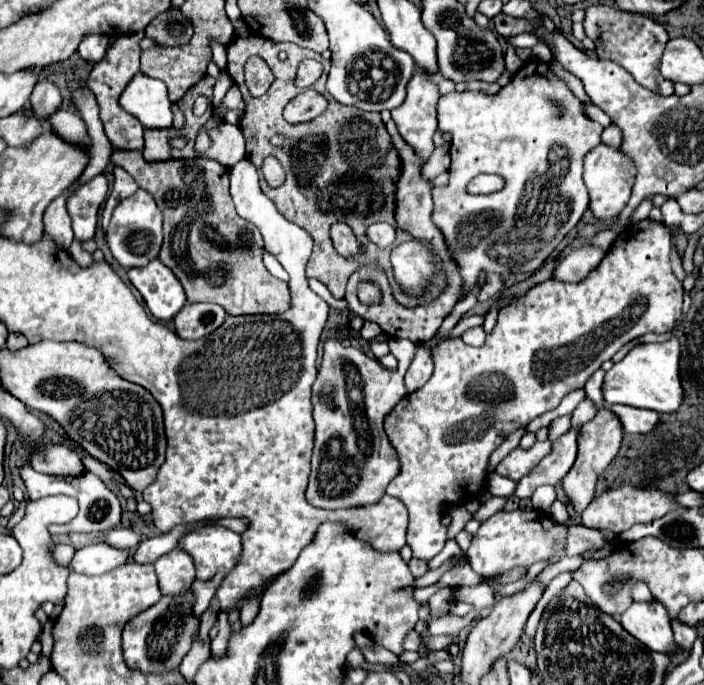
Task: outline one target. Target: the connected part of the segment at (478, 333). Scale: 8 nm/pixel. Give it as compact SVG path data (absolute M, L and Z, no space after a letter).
M478 326L478 328L472 328L472 330L468 330L468 332L464 332L464 336L462 338L468 338L468 346L482 346L484 344L484 340L486 340L486 334L484 334L484 330L482 330L482 326Z

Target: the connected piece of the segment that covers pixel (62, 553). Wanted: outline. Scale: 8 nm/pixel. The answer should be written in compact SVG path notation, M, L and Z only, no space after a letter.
M54 544L54 558L58 564L70 564L70 560L74 558L76 548L70 544Z

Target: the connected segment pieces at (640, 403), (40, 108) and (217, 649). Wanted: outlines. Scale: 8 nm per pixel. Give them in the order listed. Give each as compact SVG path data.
M670 338L668 342L660 344L638 344L634 346L620 362L606 372L604 378L604 400L606 404L626 404L634 408L648 408L654 412L674 412L682 402L682 388L680 388L680 374L678 374L678 360L680 360L680 342L678 338Z
M44 78L44 80L40 80L36 84L30 102L32 102L32 108L34 108L36 118L40 118L44 122L52 112L58 110L60 102L62 102L60 88L50 78Z
M222 612L218 616L218 636L211 640L211 656L213 658L220 658L225 655L228 648L228 638L230 638L230 624L228 624L228 614Z

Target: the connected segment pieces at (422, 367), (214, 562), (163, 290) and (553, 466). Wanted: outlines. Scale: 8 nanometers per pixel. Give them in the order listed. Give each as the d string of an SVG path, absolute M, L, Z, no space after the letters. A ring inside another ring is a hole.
M418 342L414 360L412 360L412 364L408 368L408 374L406 374L406 388L410 392L422 388L428 382L428 378L432 376L432 368L434 368L432 346L428 342Z
M202 526L196 532L190 532L188 536L184 536L184 540L180 540L178 544L180 548L184 548L192 558L194 558L194 566L196 566L196 582L192 584L192 588L196 590L196 616L202 616L212 598L216 596L218 586L222 584L222 580L226 578L226 574L240 562L242 558L242 540L236 532L220 528L220 526Z
M152 260L142 268L130 268L128 278L146 300L148 310L156 320L172 320L186 304L184 290L170 268L160 260Z
M568 430L562 438L558 438L552 444L552 452L528 476L524 476L518 482L514 496L530 498L534 490L542 484L554 486L562 482L562 478L568 474L576 458L576 436L578 436L578 430Z

